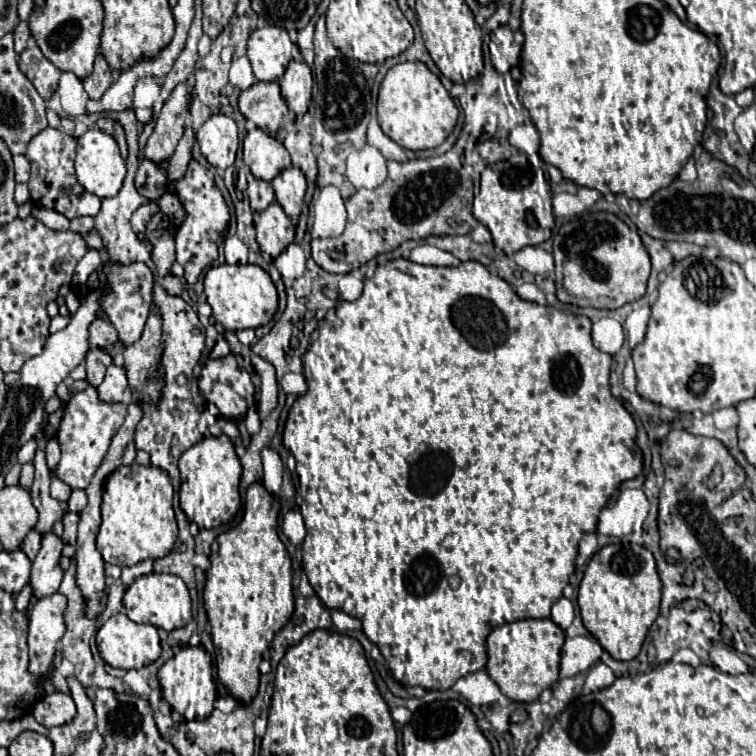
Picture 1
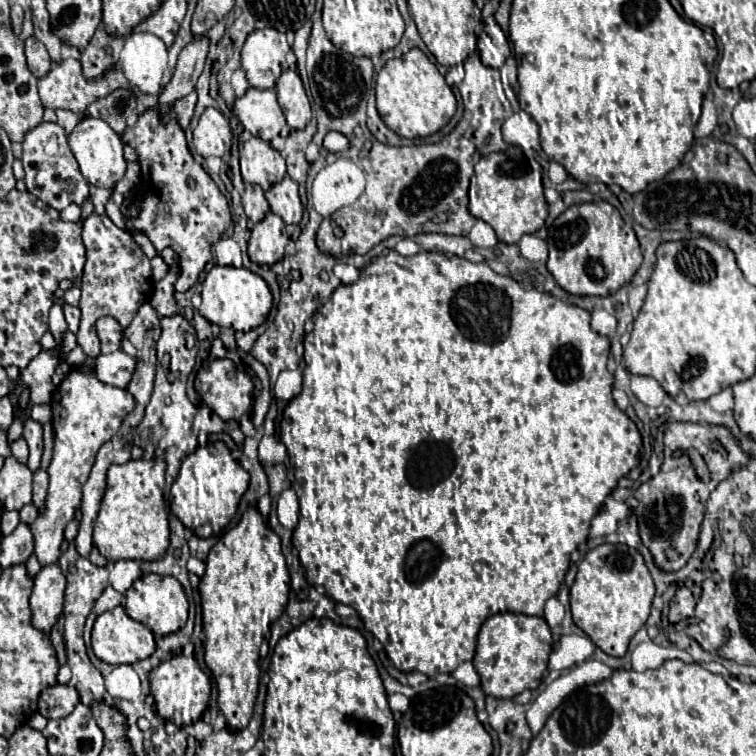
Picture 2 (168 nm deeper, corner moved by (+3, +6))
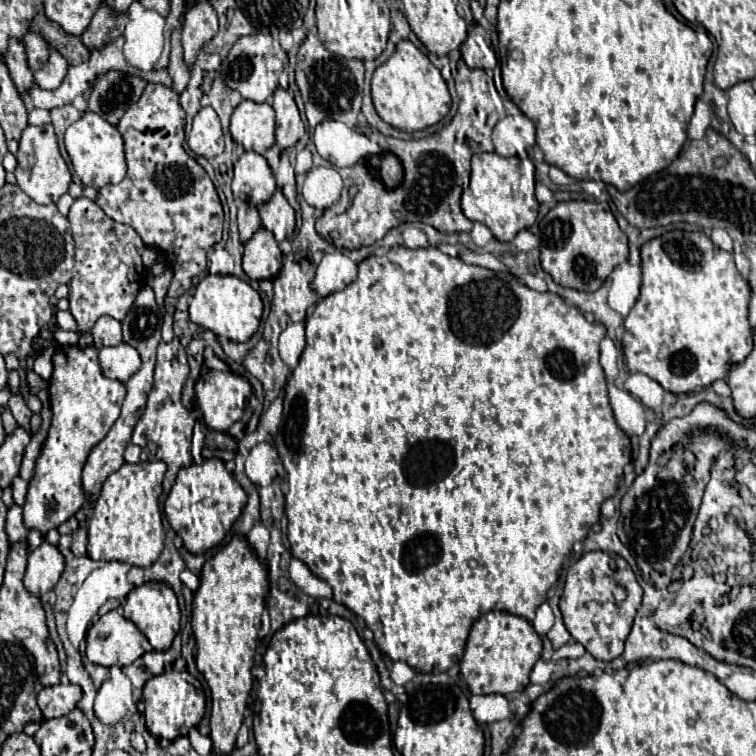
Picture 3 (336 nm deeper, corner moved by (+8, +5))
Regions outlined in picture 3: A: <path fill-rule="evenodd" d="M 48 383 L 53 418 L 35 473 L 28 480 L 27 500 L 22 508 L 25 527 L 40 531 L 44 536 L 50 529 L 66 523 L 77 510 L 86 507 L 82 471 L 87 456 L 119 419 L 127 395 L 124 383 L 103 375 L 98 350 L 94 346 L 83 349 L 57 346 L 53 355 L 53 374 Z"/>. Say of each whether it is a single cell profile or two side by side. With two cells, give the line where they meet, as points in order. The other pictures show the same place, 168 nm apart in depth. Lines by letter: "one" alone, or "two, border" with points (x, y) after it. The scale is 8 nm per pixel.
A: one

